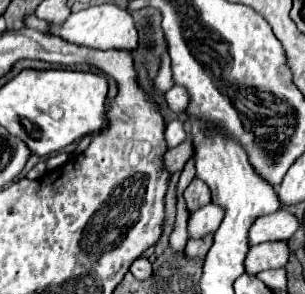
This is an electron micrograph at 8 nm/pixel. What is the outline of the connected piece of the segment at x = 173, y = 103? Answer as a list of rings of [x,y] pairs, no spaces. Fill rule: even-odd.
[[[174,85],[174,87],[166,93],[166,103],[168,103],[168,107],[170,107],[174,113],[180,113],[180,111],[184,111],[184,109],[188,107],[190,95],[188,95],[188,91],[186,91],[184,87]]]

